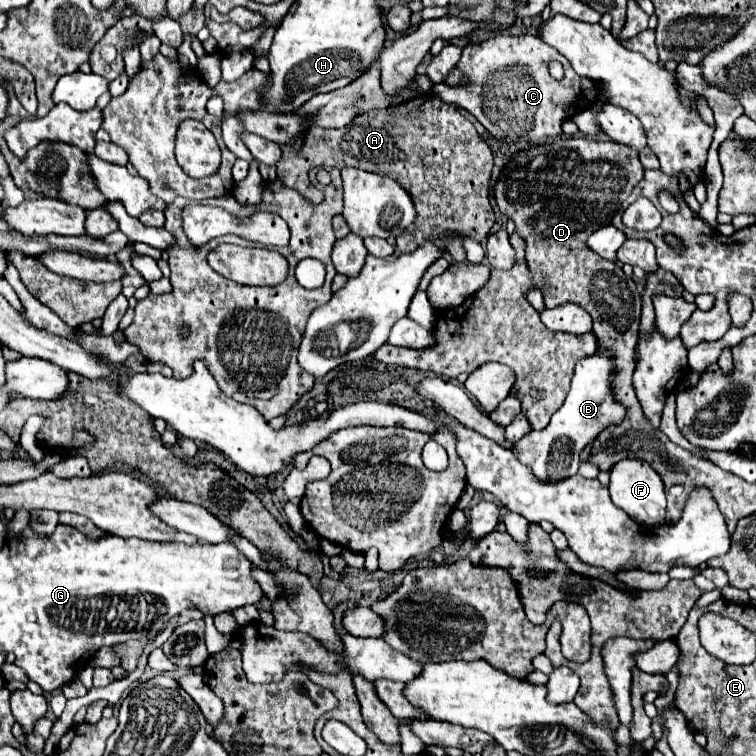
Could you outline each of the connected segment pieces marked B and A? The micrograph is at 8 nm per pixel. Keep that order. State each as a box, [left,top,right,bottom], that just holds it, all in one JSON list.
[[512,349,624,483],[276,93,496,261]]

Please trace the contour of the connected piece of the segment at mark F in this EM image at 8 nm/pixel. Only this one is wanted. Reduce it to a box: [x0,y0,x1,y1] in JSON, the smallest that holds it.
[610,459,666,527]

